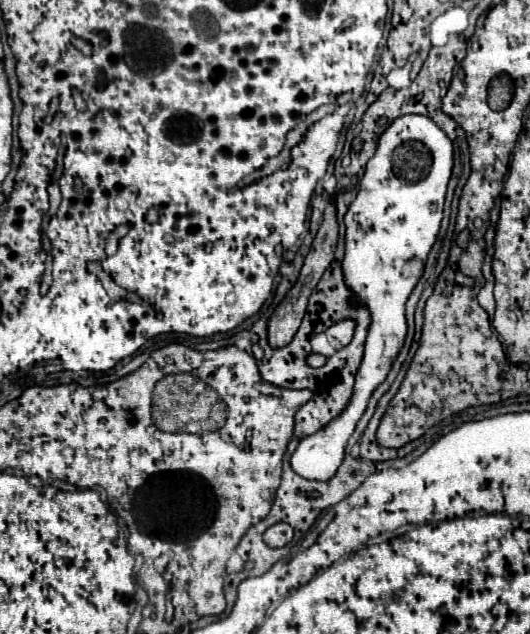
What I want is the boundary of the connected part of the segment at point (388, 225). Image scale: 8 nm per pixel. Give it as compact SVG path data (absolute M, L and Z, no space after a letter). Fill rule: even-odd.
M409 114L397 118L379 138L375 156L367 162L357 198L345 214L345 258L343 278L353 290L351 302L371 312L371 324L365 340L365 356L357 372L355 392L341 418L329 422L321 434L299 442L291 456L291 468L307 480L327 482L333 478L345 458L345 446L363 416L373 390L387 378L407 336L405 302L417 286L427 256L435 244L441 220L447 182L453 168L453 144L447 134L425 116ZM405 154L401 176L395 170L393 156Z

